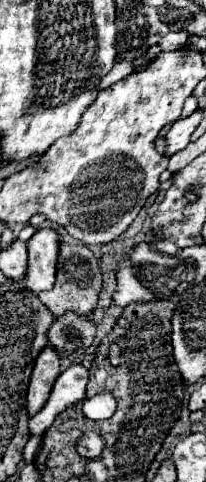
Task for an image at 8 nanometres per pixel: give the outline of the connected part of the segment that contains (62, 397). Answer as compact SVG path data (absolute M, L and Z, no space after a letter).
M81 363L69 365L57 377L53 391L51 391L47 403L43 405L43 409L29 419L31 435L43 435L51 427L51 421L55 421L57 413L67 409L67 405L81 401L85 397L87 379L89 379L89 371Z

